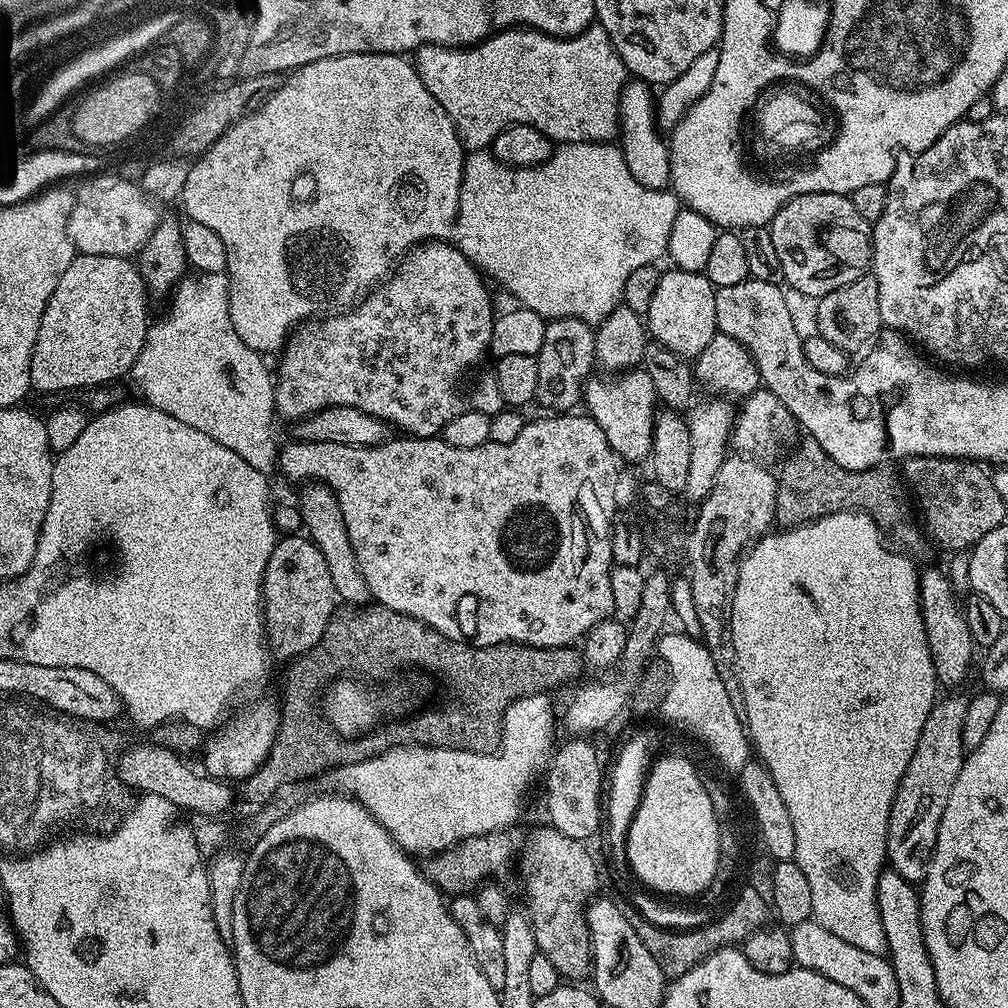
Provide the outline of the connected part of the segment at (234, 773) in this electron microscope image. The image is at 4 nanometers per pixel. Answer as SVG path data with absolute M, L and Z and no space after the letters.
M264 700L253 712L244 712L241 716L230 720L221 723L215 729L216 736L207 737L202 748L204 751L202 766L207 775L216 779L242 782L248 779L250 774L269 756L280 729L280 709L275 703L272 705L270 701Z

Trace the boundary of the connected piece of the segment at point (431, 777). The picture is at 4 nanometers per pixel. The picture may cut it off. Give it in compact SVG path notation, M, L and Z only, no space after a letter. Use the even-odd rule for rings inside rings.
M539 692L533 696L526 698L518 698L508 708L508 715L504 722L504 734L499 749L491 754L478 754L477 752L467 752L461 747L458 750L450 750L449 748L422 748L419 746L401 746L399 748L388 748L384 752L376 753L374 758L366 758L366 762L354 762L347 764L345 768L337 768L331 773L330 779L336 783L335 791L340 794L347 793L353 800L357 800L365 810L373 816L380 825L385 828L391 835L396 845L409 854L417 852L421 858L435 856L438 852L444 852L447 848L452 848L455 844L460 844L466 838L474 838L481 836L486 832L498 832L508 830L513 827L512 824L520 816L520 804L516 800L512 800L512 792L524 792L528 788L528 783L539 774L545 771L546 765L549 763L550 757L554 752L554 743L552 744L552 735L558 732L558 720L554 715L554 704L552 708L551 695Z

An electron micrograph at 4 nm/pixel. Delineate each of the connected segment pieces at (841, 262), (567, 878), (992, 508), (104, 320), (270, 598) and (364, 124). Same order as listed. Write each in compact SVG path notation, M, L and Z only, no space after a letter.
M811 192L793 196L772 219L770 231L774 238L774 250L778 250L783 283L804 296L812 296L811 298L825 296L830 294L830 290L838 290L838 286L846 286L866 275L865 269L859 268L860 255L863 252L865 255L869 247L872 224L864 220L847 195L838 192Z
M545 826L536 828L524 840L524 849L520 852L520 872L524 875L524 896L528 899L526 911L532 920L532 929L539 952L546 954L550 962L560 971L561 977L572 982L580 982L592 970L592 943L588 937L588 917L586 909L597 895L596 879L600 872L596 869L596 860L588 853L589 845L582 840L566 838L556 828Z
M914 456L911 460L903 461L902 468L904 468L905 476L903 479L918 505L919 515L920 512L924 515L925 525L923 524L923 527L926 532L926 527L928 527L928 532L938 547L945 548L948 552L956 552L952 554L963 553L960 552L963 548L971 549L983 536L990 534L990 530L1005 523L1006 505L1002 502L1002 494L998 494L998 490L994 490L991 475L987 471L984 473L980 469L983 467L979 463L950 456Z
M77 254L46 302L30 358L32 388L40 392L76 392L79 388L108 386L119 376L127 377L150 327L148 296L144 277L129 257Z
M284 534L277 539L270 562L266 562L262 594L266 644L271 655L281 656L284 662L309 652L324 637L326 626L338 612L338 597L326 558L304 534Z
M351 52L345 56L324 56L320 60L309 60L301 68L295 69L285 80L288 81L285 84L283 81L283 83L277 86L264 99L264 103L259 108L254 109L253 112L249 112L247 116L242 117L237 124L231 124L211 144L208 151L200 153L195 163L189 167L184 189L179 199L179 203L181 205L184 204L185 217L188 220L202 222L202 226L210 226L210 230L214 230L214 234L218 234L218 238L222 238L222 246L226 246L226 254L228 255L228 271L226 275L228 278L228 305L230 306L232 329L234 330L234 334L238 334L238 338L242 338L242 342L246 342L246 346L250 346L250 350L261 354L269 354L268 352L273 352L273 354L279 353L297 326L311 321L321 314L335 314L359 304L377 284L381 283L393 271L394 265L403 257L404 253L415 248L417 244L423 244L425 240L447 241L453 235L456 226L460 187L464 181L466 149L461 144L458 134L454 130L454 122L450 122L450 114L446 114L446 110L442 110L438 98L434 98L434 94L430 94L430 90L426 90L426 82L422 82L422 78L416 72L416 65L411 59L390 52Z

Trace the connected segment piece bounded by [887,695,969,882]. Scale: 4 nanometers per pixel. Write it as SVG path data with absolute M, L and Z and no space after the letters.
M967 695L937 699L926 718L926 726L922 726L922 734L918 738L918 746L914 746L906 774L902 774L900 789L892 799L887 863L891 871L902 874L902 878L909 882L923 881L928 872L946 798L950 798L950 790L954 790L954 782L964 765L966 749L962 742L962 722L966 722L968 702Z

